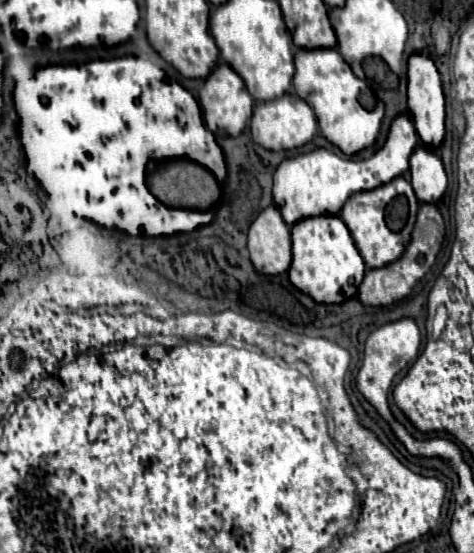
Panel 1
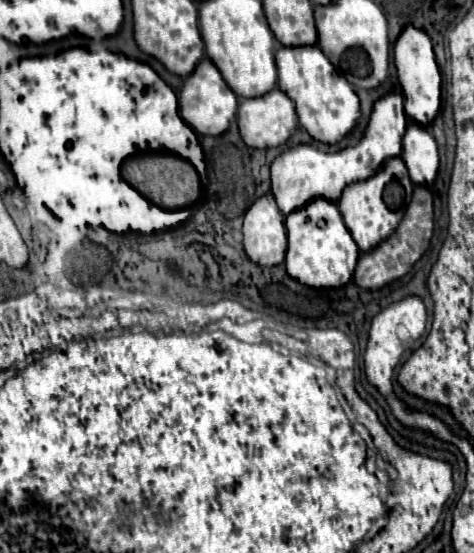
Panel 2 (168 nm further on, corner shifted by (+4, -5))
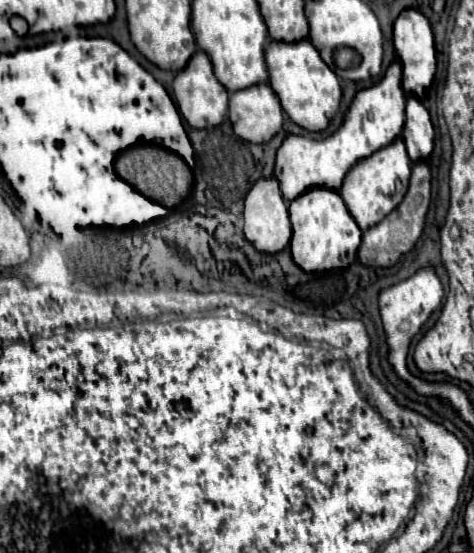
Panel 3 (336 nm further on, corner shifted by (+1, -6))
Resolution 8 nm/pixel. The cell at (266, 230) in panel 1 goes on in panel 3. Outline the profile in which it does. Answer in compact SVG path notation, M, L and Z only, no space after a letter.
M260 179L254 183L254 187L248 191L244 199L244 235L246 239L256 247L260 253L280 253L288 247L292 229L290 229L290 219L288 219L288 205L280 193L280 187L276 179Z

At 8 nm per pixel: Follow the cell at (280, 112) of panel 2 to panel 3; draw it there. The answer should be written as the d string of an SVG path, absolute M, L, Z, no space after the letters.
M268 83L232 93L228 117L234 133L248 143L268 143L284 125L284 109Z

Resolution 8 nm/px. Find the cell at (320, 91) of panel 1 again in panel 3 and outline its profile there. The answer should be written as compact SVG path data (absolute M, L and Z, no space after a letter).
M308 39L304 43L268 43L268 71L272 71L272 89L284 103L284 113L308 131L324 131L340 109L342 85L338 75L320 59L320 53Z

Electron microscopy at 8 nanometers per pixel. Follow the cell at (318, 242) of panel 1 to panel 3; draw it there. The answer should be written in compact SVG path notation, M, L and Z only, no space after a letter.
M310 189L290 203L292 241L290 251L296 265L308 273L346 269L356 261L362 231L348 213L342 197L330 189Z

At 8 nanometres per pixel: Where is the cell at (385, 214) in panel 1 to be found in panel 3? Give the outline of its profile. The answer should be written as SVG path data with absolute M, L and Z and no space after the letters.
M396 139L396 143L382 147L376 151L376 155L370 155L368 159L362 159L352 167L352 171L346 175L340 195L354 217L356 225L362 231L368 231L370 227L378 225L388 213L392 213L404 199L410 183L410 173L412 173L412 161L408 159L408 153L404 151L404 141Z

